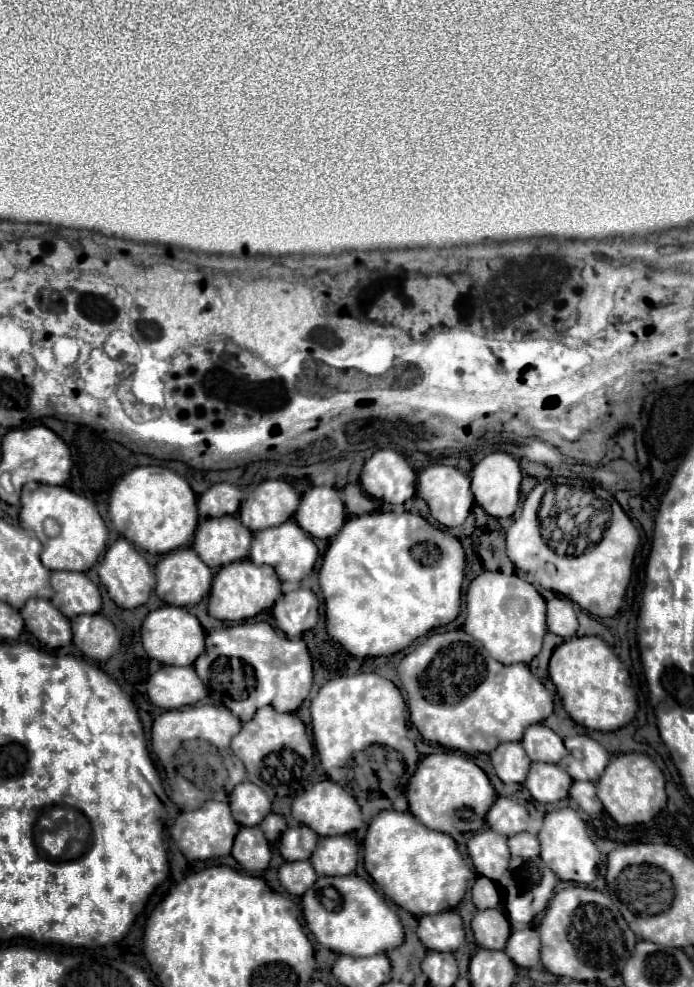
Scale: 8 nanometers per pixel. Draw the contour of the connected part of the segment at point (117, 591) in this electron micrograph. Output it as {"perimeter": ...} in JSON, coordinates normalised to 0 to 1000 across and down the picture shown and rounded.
{"perimeter":[[[169,546],[151,559],[151,564],[143,572],[143,587],[151,593],[157,605],[166,609],[169,615],[174,617],[195,617],[203,615],[215,609],[218,599],[223,597],[223,583],[209,568],[209,564],[183,548],[183,546]]]}

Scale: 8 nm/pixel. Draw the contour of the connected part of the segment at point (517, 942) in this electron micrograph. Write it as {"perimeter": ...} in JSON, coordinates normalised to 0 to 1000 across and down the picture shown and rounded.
{"perimeter":[[[771,941],[739,943],[728,964],[731,968],[736,968],[742,978],[754,982],[771,980],[777,976],[777,945]]]}

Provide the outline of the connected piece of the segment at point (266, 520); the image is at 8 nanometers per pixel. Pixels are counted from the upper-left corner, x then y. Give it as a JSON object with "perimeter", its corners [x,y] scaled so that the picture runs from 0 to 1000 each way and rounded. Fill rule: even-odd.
{"perimeter":[[[379,487],[347,512],[344,526],[362,538],[399,534],[422,524],[431,512],[428,497],[411,487]]]}

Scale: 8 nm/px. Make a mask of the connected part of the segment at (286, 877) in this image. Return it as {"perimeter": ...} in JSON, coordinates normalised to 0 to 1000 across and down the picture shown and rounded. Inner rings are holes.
{"perimeter":[[[425,872],[425,874],[408,874],[402,880],[402,893],[408,901],[419,907],[437,907],[442,899],[454,895],[457,887],[445,872]]]}

